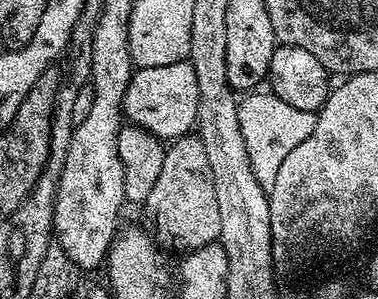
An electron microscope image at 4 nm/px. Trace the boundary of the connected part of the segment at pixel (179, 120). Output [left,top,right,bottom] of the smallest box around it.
[124,61,199,139]

